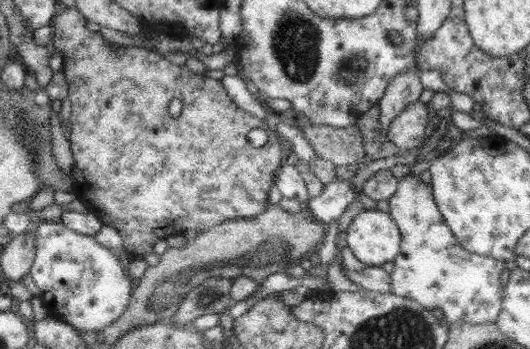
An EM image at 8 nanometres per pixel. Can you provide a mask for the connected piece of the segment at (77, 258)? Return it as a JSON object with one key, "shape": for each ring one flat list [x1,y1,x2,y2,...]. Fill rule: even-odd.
{"shape":[[60,220,52,223,40,221,36,230,35,260,31,265,30,277,41,291,41,301,50,314,59,316,77,331,98,332,116,321,126,309,133,292,132,277,125,268,125,263,110,249,102,247,92,236,76,233]]}

